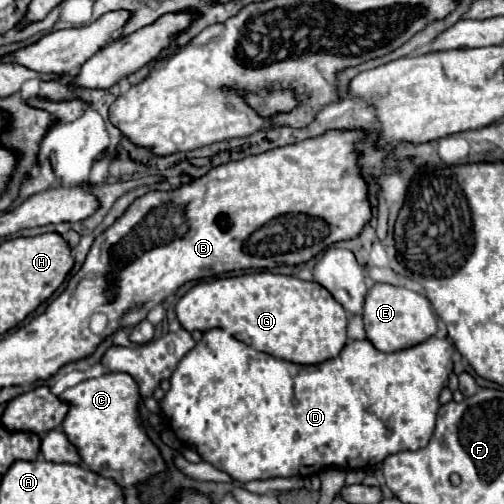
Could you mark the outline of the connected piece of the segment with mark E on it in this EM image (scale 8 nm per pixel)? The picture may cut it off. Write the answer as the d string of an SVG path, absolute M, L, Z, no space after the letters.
M375 284L369 290L363 306L363 322L367 340L381 352L395 352L419 344L437 332L437 318L429 300L413 290L391 284Z

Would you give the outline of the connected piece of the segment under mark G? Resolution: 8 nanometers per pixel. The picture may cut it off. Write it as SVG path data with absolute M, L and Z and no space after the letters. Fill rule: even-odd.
M270 271L199 282L179 300L175 312L189 332L221 328L265 354L295 364L331 360L347 342L347 312L321 284Z

